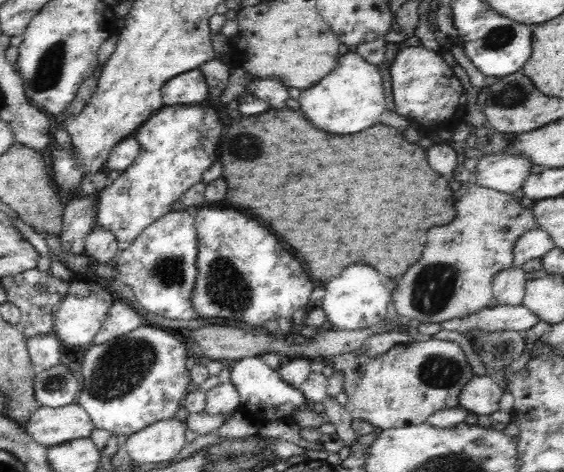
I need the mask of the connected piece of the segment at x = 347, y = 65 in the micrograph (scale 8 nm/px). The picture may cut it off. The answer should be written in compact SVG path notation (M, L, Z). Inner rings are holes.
M347 53L338 58L335 69L317 82L315 86L301 90L299 104L305 118L317 126L319 130L331 134L353 134L369 128L377 122L379 114L385 108L383 100L383 84L381 84L380 70L369 64L357 53Z

